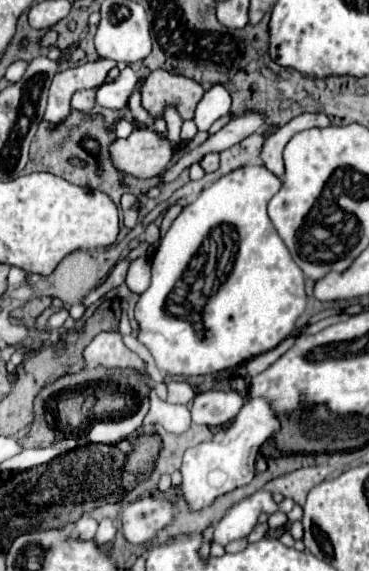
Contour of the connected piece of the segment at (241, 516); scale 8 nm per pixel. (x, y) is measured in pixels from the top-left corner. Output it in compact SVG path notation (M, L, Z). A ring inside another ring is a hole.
M261 489L245 497L241 503L233 505L215 527L215 543L227 545L235 539L249 535L251 529L257 525L261 513L275 513L275 511L277 503L273 501L273 493L269 491Z

